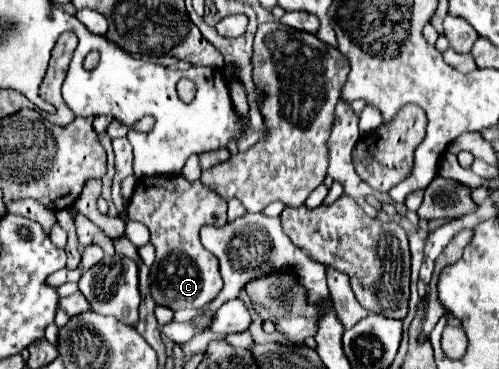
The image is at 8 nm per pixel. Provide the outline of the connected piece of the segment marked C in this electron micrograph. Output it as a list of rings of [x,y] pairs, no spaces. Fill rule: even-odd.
[[[145,176],[135,184],[135,192],[129,202],[129,218],[145,224],[151,232],[151,244],[157,250],[155,264],[151,266],[151,296],[157,304],[171,310],[181,308],[203,308],[217,298],[223,288],[219,276],[219,262],[211,256],[199,242],[199,230],[203,224],[225,224],[227,222],[227,202],[201,184],[201,180],[189,182],[183,176]]]

